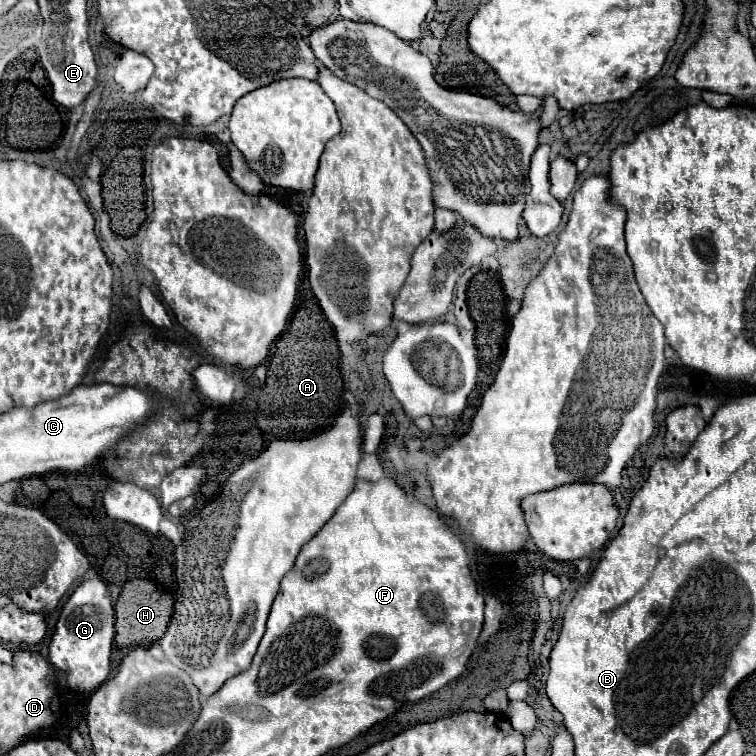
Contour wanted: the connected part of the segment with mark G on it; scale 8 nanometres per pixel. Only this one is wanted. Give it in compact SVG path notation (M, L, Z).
M100 578L84 580L70 600L64 604L56 632L50 642L50 662L68 676L68 688L76 692L96 690L110 674L110 654L114 642L114 606L110 606L110 592Z

